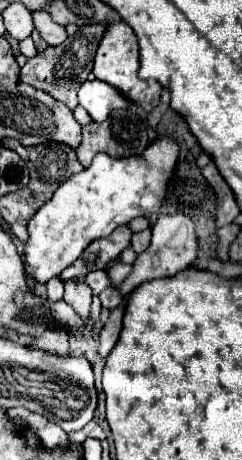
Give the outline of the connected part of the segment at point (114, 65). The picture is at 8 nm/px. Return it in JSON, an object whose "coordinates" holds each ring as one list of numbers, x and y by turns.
{"coordinates":[[123,20,111,22,109,28,107,28,107,34,103,36,103,40,101,40,99,48,97,48,93,74,95,74,97,80,103,80,103,82,111,84,113,88,117,88,123,96,127,96,129,102,133,102,135,106,149,112,149,110,157,108,157,104,159,104,161,86,155,80,139,80,137,70,139,70,139,48,137,48,135,32]]}

